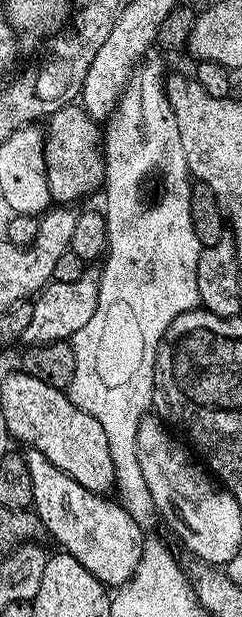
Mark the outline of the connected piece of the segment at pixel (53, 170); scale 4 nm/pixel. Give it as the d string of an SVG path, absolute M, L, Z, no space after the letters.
M60 105L55 108L52 120L48 123L48 131L43 132L44 137L44 164L48 174L48 194L57 204L70 205L74 199L90 192L94 187L94 179L103 180L105 166L98 165L96 161L96 129L97 126L91 121L84 108L80 105Z

